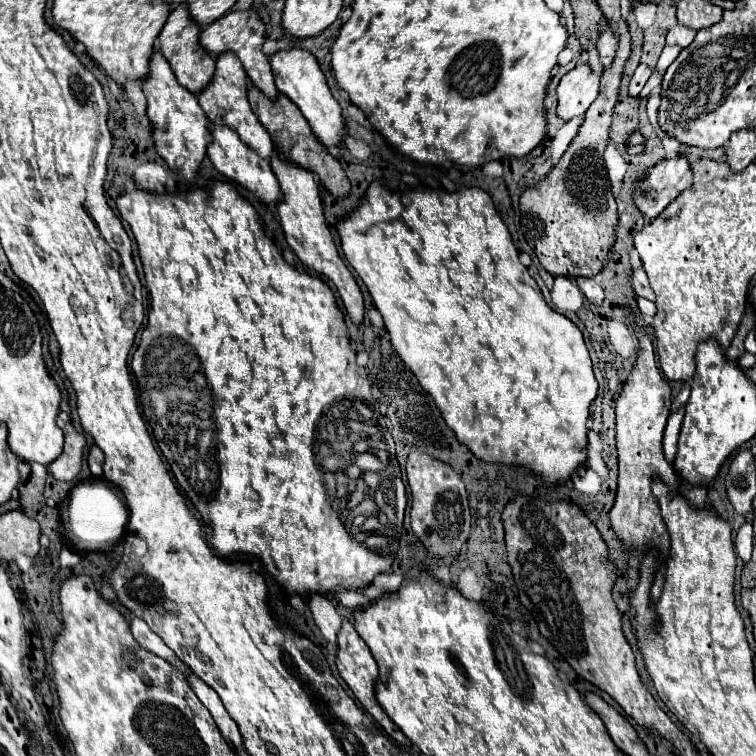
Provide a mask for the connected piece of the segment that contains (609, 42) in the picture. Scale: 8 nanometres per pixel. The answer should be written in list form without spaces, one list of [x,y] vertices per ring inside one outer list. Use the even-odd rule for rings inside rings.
[[[602,29],[596,47],[598,47],[598,53],[600,53],[600,63],[604,67],[610,67],[612,61],[614,61],[614,55],[616,55],[616,37],[614,37],[614,33],[610,29]]]

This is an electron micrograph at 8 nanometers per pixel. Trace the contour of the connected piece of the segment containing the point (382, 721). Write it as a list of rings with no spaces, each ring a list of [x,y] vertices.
[[[348,619],[342,621],[342,627],[340,627],[340,631],[338,631],[338,655],[336,655],[336,665],[338,665],[338,671],[340,671],[342,679],[348,683],[348,687],[352,689],[354,697],[356,697],[358,703],[364,707],[364,711],[370,713],[370,715],[378,721],[378,725],[380,725],[394,741],[398,741],[400,745],[410,745],[408,737],[396,727],[394,721],[390,721],[390,717],[384,713],[384,709],[382,709],[382,707],[378,705],[378,701],[376,701],[376,695],[374,695],[374,685],[376,685],[376,679],[378,679],[376,661],[374,661],[374,657],[372,657],[372,653],[370,653],[370,647],[364,643],[364,639],[358,635],[358,631],[356,631],[354,625],[352,625],[352,621],[348,621]]]

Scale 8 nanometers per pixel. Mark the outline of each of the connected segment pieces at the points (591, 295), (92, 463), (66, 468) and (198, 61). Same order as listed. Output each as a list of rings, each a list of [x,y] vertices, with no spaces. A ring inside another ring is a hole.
[[[578,277],[576,283],[578,283],[580,291],[586,295],[586,299],[588,299],[590,303],[596,303],[596,305],[602,303],[604,291],[602,291],[602,287],[600,287],[594,279],[590,279],[590,277]]]
[[[90,445],[90,447],[88,447],[88,455],[86,455],[86,459],[88,459],[88,467],[90,467],[92,475],[94,475],[94,477],[102,477],[104,453],[100,451],[98,445]]]
[[[58,417],[58,427],[64,431],[64,439],[66,439],[64,449],[62,455],[54,459],[54,463],[50,463],[50,467],[46,469],[58,481],[72,481],[80,473],[84,453],[86,453],[86,439],[82,433],[74,429],[70,419]]]
[[[182,3],[182,5],[174,7],[174,11],[170,13],[170,17],[158,37],[160,51],[162,51],[164,59],[170,63],[178,83],[182,87],[186,87],[188,91],[192,91],[194,95],[198,95],[198,91],[202,91],[202,87],[206,87],[206,83],[210,83],[210,75],[214,75],[214,59],[210,55],[206,55],[206,51],[200,47],[198,35],[200,35],[200,27],[190,19],[188,7]]]

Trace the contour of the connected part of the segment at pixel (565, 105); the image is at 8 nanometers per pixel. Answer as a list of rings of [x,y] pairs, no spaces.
[[[588,63],[576,65],[560,79],[558,115],[566,121],[584,115],[592,105],[592,101],[598,97],[598,85],[600,75],[596,75]]]

